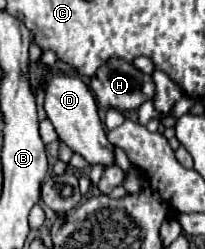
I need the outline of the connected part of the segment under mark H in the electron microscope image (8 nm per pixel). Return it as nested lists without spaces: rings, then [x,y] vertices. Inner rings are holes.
[[[109,58],[91,76],[91,90],[101,108],[117,108],[125,112],[151,100],[155,94],[155,82],[133,64],[121,58]]]

